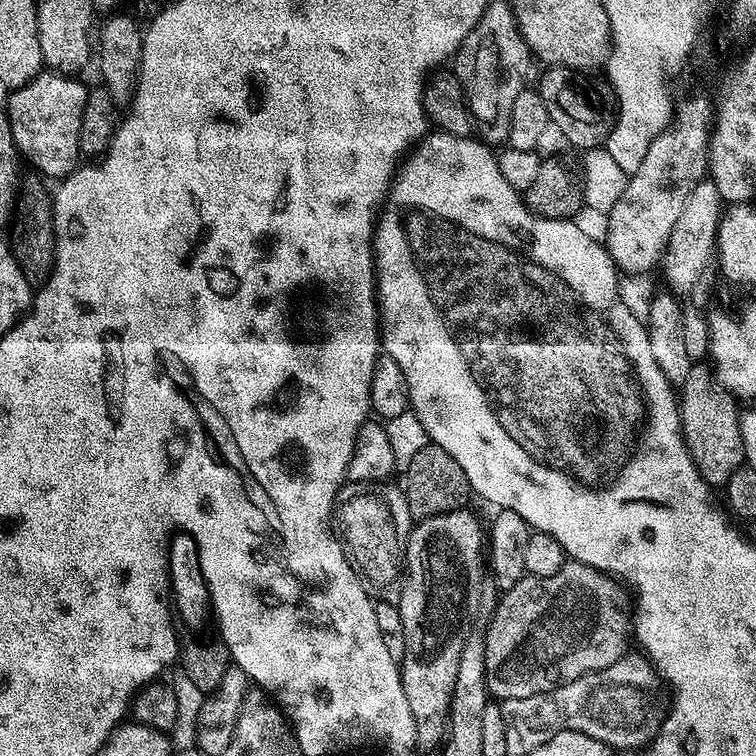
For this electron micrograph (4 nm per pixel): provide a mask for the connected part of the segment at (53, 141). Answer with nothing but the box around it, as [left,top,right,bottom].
[6,70,89,178]

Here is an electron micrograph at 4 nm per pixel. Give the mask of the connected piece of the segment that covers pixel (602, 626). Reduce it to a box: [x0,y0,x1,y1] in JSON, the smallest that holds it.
[482,560,630,702]

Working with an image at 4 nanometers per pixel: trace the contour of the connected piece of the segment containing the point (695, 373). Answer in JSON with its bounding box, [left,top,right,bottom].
[678,362,745,486]

